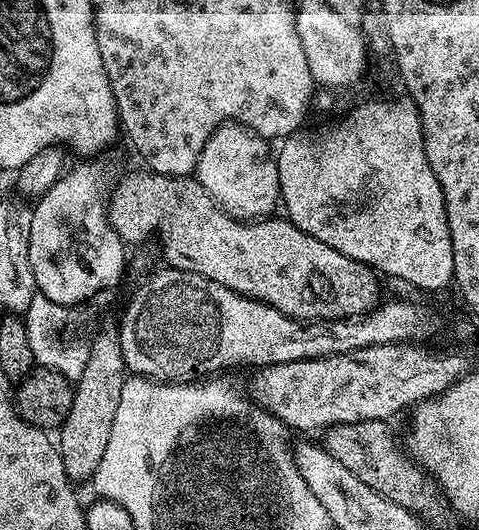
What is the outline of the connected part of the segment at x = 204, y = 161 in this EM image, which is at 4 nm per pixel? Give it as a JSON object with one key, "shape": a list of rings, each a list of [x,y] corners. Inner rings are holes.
{"shape":[[[232,122],[221,124],[199,154],[195,178],[227,215],[246,222],[272,217],[281,204],[281,187],[277,161],[269,148],[267,141],[250,128]]]}

